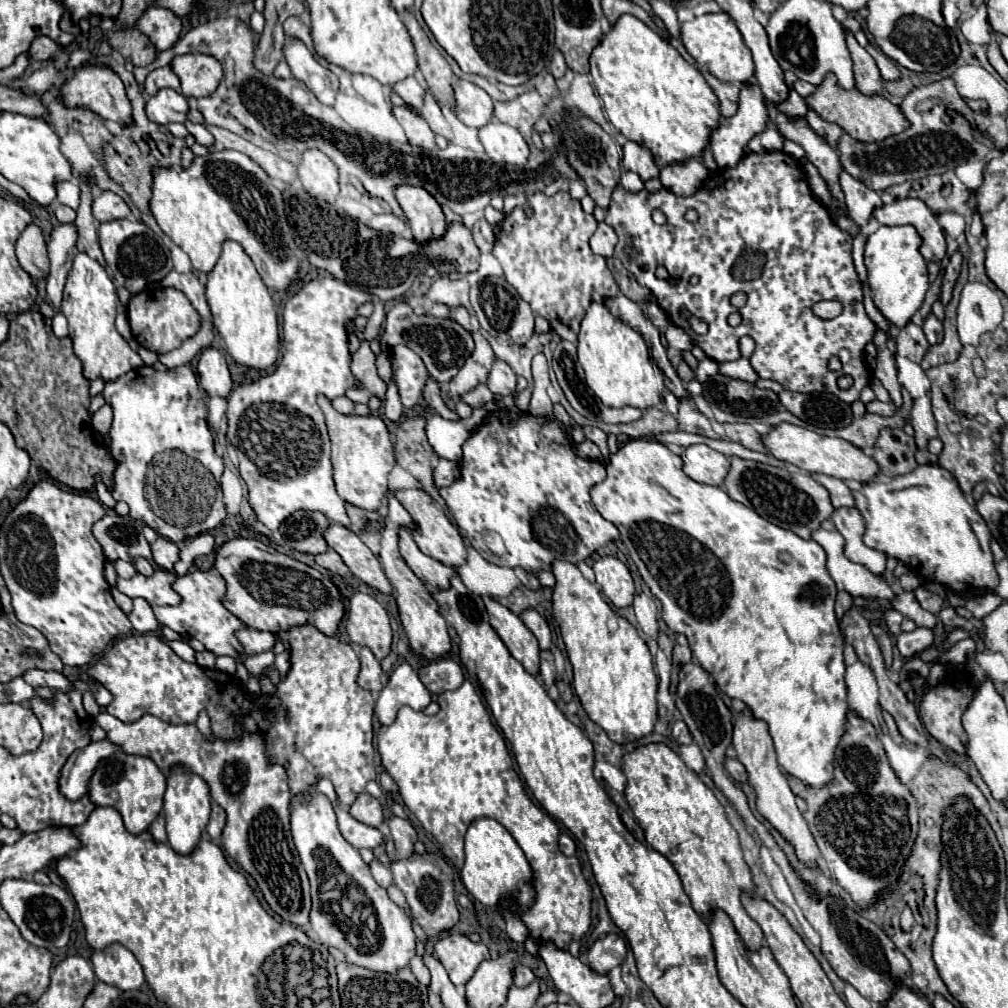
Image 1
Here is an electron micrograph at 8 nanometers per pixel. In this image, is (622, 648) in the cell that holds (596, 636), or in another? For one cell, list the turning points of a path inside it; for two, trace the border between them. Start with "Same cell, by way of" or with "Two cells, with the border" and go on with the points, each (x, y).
Same cell, by way of (607, 643)

